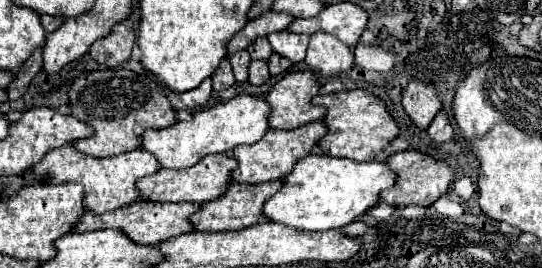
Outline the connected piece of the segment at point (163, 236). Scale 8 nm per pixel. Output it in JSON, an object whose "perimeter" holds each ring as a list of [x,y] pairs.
{"perimeter":[[[138,201],[128,207],[94,215],[86,211],[76,225],[74,231],[96,231],[96,229],[120,229],[124,231],[132,241],[140,245],[158,245],[170,237],[176,237],[180,233],[194,231],[194,225],[190,217],[200,209],[200,203],[154,203],[154,201]]]}

